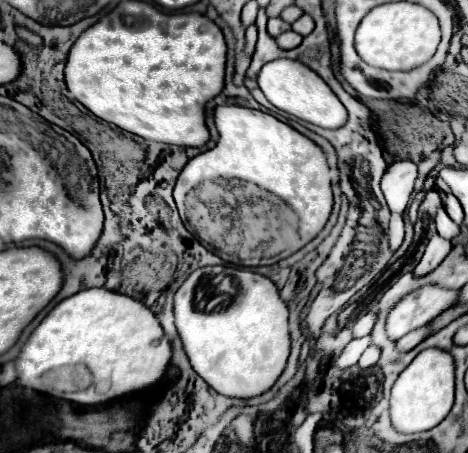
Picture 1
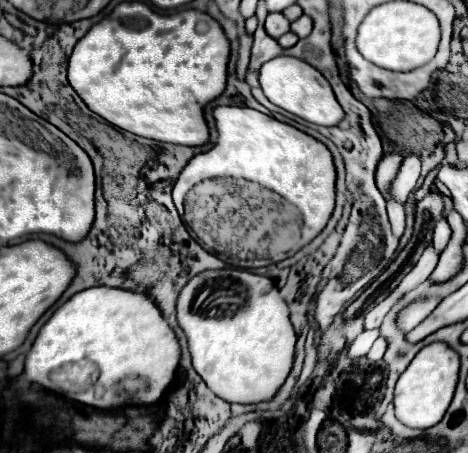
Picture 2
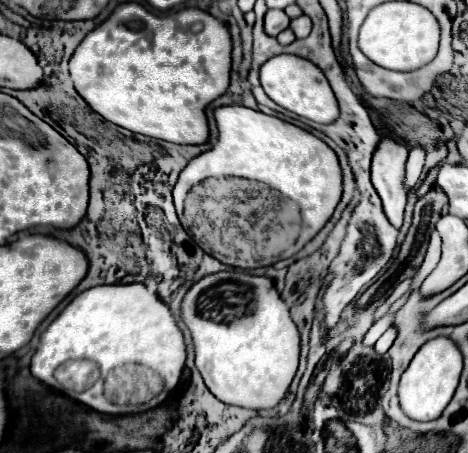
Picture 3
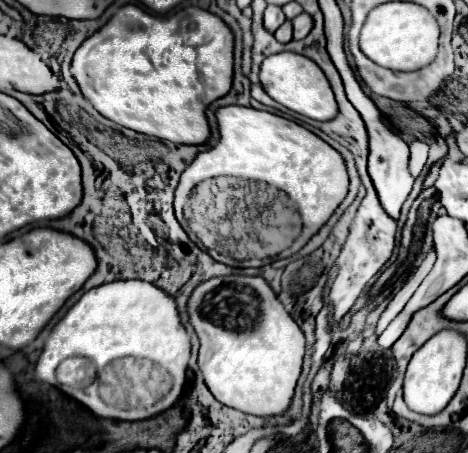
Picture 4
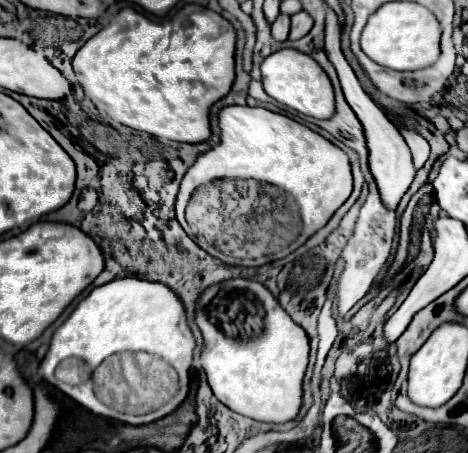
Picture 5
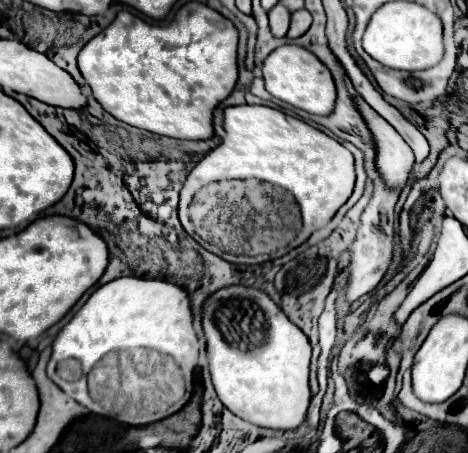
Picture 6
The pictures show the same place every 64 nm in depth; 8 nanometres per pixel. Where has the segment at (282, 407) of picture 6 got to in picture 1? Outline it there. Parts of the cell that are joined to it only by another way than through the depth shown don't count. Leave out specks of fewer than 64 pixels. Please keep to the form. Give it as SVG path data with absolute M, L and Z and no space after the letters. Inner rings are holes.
M236 266L198 268L174 294L174 318L192 368L224 396L258 396L272 388L286 366L290 354L288 308L280 300L276 284L262 274ZM204 284L212 286L206 302L202 300Z

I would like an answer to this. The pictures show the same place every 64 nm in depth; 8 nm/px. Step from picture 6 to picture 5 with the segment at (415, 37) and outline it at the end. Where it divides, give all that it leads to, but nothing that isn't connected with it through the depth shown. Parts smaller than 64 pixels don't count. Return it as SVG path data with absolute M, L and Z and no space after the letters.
M386 2L366 22L360 38L362 50L376 64L390 70L420 70L438 60L440 24L428 8L416 2Z

